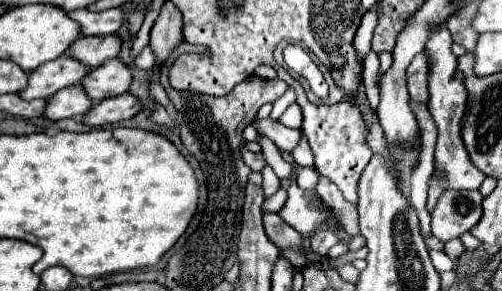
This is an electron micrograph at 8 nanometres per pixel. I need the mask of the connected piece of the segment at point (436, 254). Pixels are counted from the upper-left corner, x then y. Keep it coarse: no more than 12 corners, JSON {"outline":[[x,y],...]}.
{"outline":[[430,250],[434,268],[442,272],[454,270],[456,262],[440,250]]}

